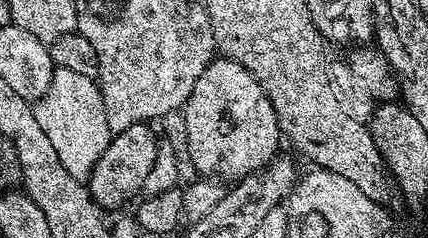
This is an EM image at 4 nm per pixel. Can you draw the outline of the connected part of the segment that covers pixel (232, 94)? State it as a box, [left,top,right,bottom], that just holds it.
[183,56,283,179]

